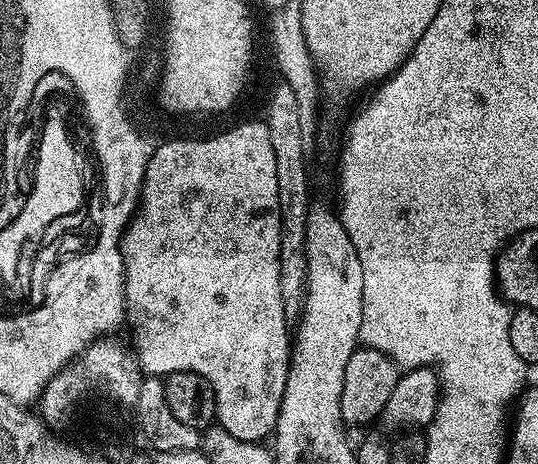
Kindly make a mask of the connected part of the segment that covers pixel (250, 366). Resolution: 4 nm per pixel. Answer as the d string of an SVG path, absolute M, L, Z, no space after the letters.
M269 124L231 129L202 137L197 143L177 143L165 147L152 167L145 170L141 186L141 202L137 213L129 220L121 236L121 256L125 266L125 323L133 334L132 350L142 372L149 377L164 377L171 373L199 373L211 385L215 397L215 419L239 441L261 443L274 434L277 414L283 401L283 389L289 372L291 327L285 318L285 306L279 293L279 245L281 244L281 214L279 213L279 180L275 177L275 153L271 150Z

